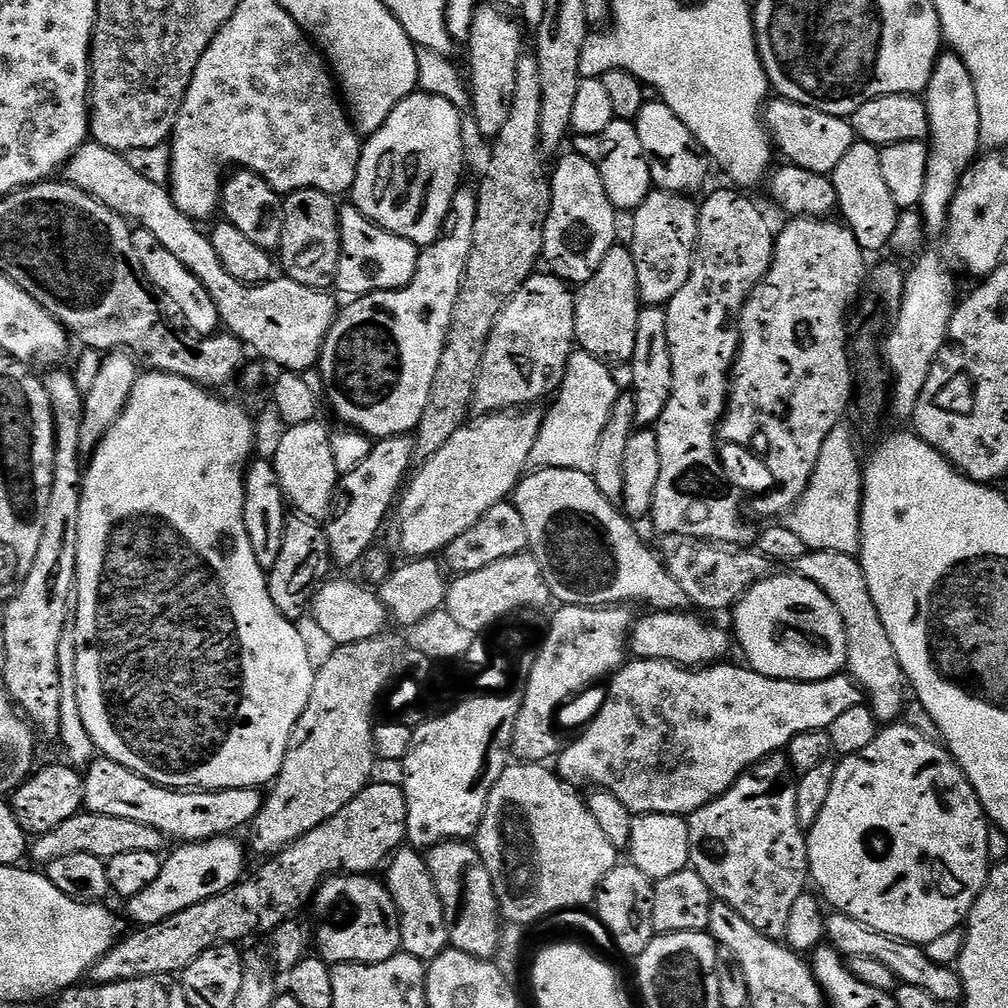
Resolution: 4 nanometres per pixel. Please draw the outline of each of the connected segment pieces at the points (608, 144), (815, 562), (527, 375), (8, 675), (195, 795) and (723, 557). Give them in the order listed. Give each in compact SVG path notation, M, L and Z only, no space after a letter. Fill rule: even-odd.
M612 120L602 134L576 136L574 151L586 158L602 174L602 186L606 186L606 194L610 202L621 213L635 213L642 202L654 191L650 178L650 166L646 166L646 154L642 150L642 142L638 139L638 130L630 120Z
M822 550L821 552L808 551L802 558L798 558L794 565L794 571L797 576L806 578L810 582L814 582L814 586L818 586L818 590L822 590L822 594L826 594L826 598L830 598L830 602L834 602L834 610L838 610L838 614L842 618L844 623L844 629L846 630L846 658L848 659L846 665L847 675L851 676L855 680L856 685L860 687L863 699L866 701L868 708L874 714L877 725L891 726L901 719L900 716L904 712L904 688L906 692L906 681L904 678L904 671L902 666L898 662L898 654L894 654L894 646L890 646L890 636L886 634L886 626L882 626L882 618L878 618L878 608L874 606L874 598L870 598L870 586L866 586L866 574L862 570L859 559L856 556L850 554L838 554L838 550Z
M533 274L517 290L514 298L510 298L510 302L506 302L498 314L498 322L494 322L472 394L477 413L491 414L535 405L540 402L536 400L553 391L554 381L559 382L564 378L564 367L568 365L576 344L576 298L565 281L551 274L540 275Z
M68 370L45 375L43 381L56 427L54 482L50 486L50 506L46 506L46 526L42 526L42 543L34 557L34 566L30 566L30 574L26 574L15 598L3 609L6 662L2 688L12 697L17 709L35 725L39 735L55 741L60 734L62 718L58 642L62 642L62 634L70 622L78 566L78 517L82 514L85 473L82 460L80 464L85 393L78 390L72 372Z
M97 758L88 765L83 773L84 778L84 808L94 814L110 814L110 818L130 818L134 822L146 822L146 826L154 826L154 830L163 832L165 837L176 839L176 842L199 842L201 840L213 840L219 836L236 834L239 828L244 828L255 821L256 816L260 813L261 806L264 805L266 796L260 788L217 788L215 790L181 790L178 788L163 788L160 784L150 782L144 776L139 776L137 772L131 772L126 766L107 758Z
M687 538L677 539L668 548L666 567L668 572L686 590L686 598L693 609L704 612L724 612L735 609L737 602L757 582L773 575L773 561L758 550L737 550L723 544L710 544ZM752 551L752 552L748 552ZM704 611L704 612L703 612Z

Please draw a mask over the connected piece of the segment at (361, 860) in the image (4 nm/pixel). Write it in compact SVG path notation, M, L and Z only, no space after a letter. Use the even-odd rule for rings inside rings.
M373 782L363 788L334 818L322 822L322 826L314 826L310 834L302 834L290 846L265 859L264 864L256 873L245 875L239 884L222 894L214 894L214 898L206 898L206 902L198 902L198 906L190 906L190 910L182 910L182 914L174 914L174 918L166 918L148 928L137 927L136 932L125 935L119 943L104 955L101 960L94 962L90 973L91 983L109 984L134 978L150 978L151 976L176 976L183 974L198 958L198 954L206 954L206 950L217 948L220 944L236 944L255 932L271 934L280 924L293 919L296 911L304 903L315 897L321 884L331 876L366 876L376 874L383 869L388 861L400 851L407 841L408 827L406 826L406 794L399 783L379 784Z

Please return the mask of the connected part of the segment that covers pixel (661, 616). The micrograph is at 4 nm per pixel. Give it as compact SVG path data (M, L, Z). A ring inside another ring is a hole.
M685 611L647 613L632 625L632 633L628 636L628 647L631 655L637 660L665 660L681 664L684 668L703 668L723 661L724 656L734 648L734 640L729 629L711 628L699 615L688 615Z

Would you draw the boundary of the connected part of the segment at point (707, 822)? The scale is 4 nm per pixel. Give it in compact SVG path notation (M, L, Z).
M787 755L769 756L743 772L730 790L691 813L687 822L690 866L698 878L710 886L713 897L719 903L738 910L738 914L742 914L742 918L746 918L754 930L766 934L766 938L783 941L786 925L790 922L790 910L798 894L802 894L810 884L808 838L798 822L796 785Z

